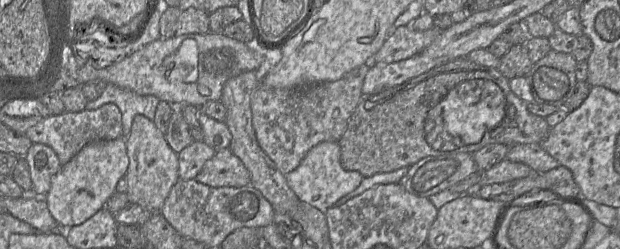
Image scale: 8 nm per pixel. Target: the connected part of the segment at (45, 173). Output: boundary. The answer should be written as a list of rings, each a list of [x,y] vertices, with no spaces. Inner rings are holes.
[[[33,143],[25,159],[29,165],[32,194],[45,197],[49,192],[52,180],[62,167],[55,151],[48,145]]]

